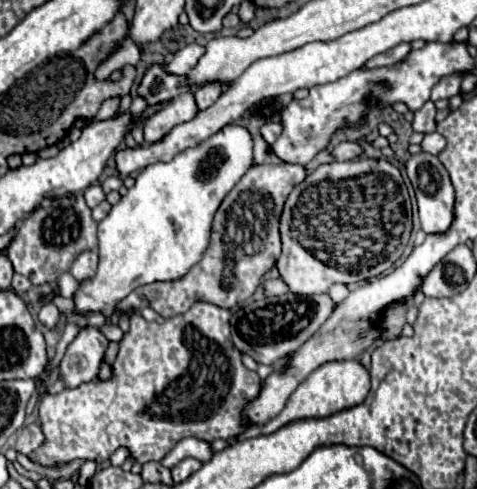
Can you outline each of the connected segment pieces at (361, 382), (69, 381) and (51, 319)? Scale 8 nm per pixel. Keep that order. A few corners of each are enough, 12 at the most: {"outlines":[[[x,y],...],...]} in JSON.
{"outlines":[[[328,361],[288,397],[262,427],[236,439],[282,425],[328,417],[360,405],[370,375],[360,361]],[[84,325],[66,347],[66,387],[96,379],[108,339]],[[44,301],[38,319],[54,329],[60,321],[56,305]]]}

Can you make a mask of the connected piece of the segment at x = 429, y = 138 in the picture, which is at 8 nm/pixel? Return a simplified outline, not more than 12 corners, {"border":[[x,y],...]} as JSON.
{"border":[[426,133],[420,147],[438,155],[446,147],[440,133]]}

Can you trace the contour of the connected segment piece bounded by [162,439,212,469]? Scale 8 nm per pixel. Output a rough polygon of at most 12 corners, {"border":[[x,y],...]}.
{"border":[[182,439],[162,459],[172,469],[186,457],[208,461],[212,449],[200,439]]}

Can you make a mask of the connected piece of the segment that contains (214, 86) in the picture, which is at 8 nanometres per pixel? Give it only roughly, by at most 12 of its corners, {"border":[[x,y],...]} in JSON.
{"border":[[220,81],[196,87],[198,107],[210,107],[222,93]]}

